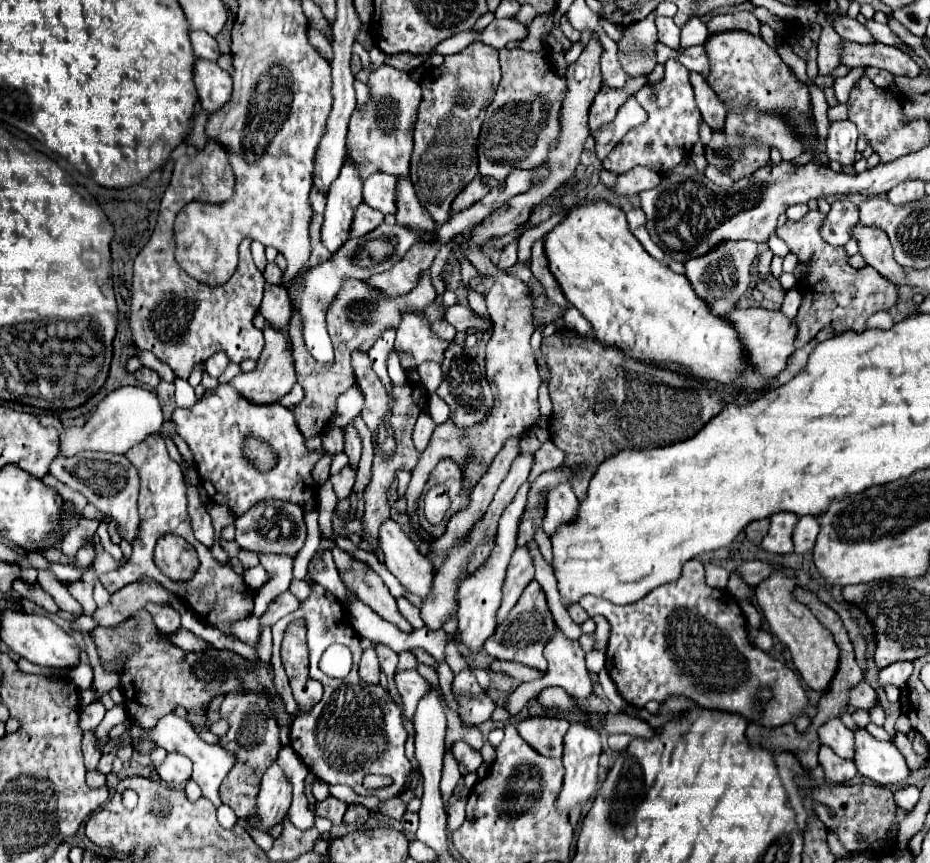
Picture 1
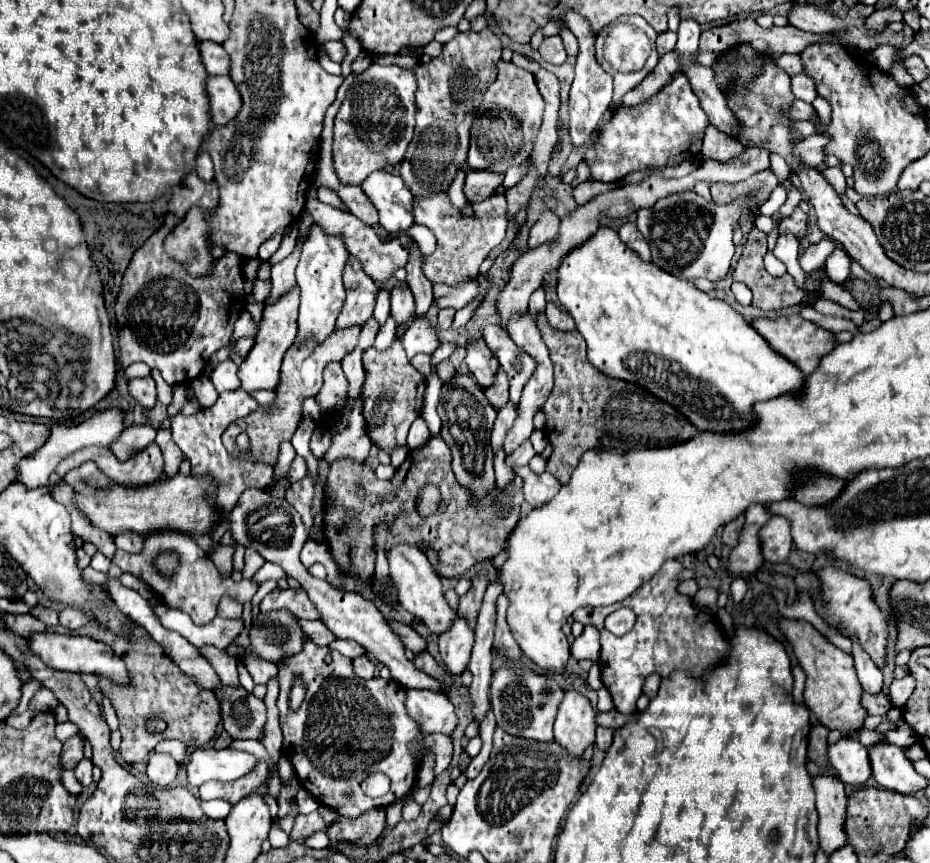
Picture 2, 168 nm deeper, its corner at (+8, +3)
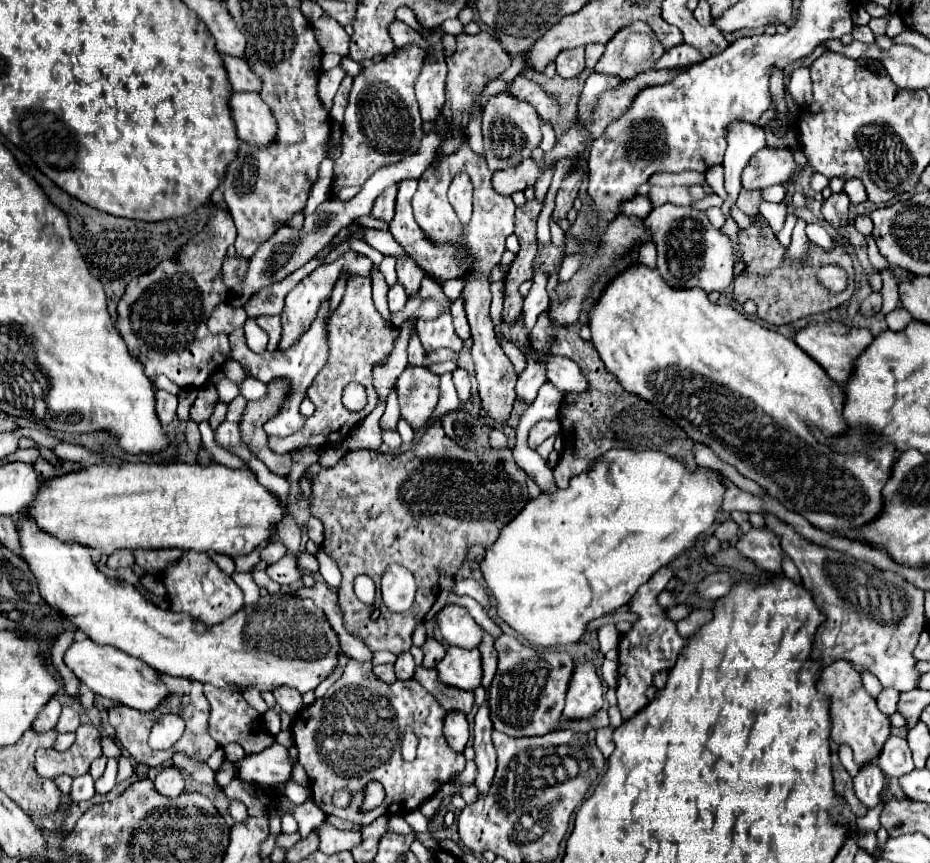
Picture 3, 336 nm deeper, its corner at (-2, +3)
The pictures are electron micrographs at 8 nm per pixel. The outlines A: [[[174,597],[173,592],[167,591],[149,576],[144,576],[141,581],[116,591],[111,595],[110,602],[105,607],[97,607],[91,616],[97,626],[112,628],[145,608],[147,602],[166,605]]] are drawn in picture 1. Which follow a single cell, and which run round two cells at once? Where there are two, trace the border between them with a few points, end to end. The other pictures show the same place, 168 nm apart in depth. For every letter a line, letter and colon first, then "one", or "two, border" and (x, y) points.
A: one

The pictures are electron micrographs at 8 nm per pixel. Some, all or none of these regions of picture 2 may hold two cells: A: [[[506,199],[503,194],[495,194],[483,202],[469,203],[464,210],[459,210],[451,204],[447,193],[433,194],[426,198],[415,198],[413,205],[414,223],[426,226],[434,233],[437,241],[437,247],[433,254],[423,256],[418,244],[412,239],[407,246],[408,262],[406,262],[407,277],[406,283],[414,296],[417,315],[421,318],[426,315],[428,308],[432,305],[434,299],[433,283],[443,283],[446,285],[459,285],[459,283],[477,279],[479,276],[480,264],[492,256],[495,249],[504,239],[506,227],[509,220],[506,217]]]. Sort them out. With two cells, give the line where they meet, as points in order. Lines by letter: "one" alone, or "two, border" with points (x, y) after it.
A: two, border (425, 256), (422, 259), (422, 272), (432, 283)

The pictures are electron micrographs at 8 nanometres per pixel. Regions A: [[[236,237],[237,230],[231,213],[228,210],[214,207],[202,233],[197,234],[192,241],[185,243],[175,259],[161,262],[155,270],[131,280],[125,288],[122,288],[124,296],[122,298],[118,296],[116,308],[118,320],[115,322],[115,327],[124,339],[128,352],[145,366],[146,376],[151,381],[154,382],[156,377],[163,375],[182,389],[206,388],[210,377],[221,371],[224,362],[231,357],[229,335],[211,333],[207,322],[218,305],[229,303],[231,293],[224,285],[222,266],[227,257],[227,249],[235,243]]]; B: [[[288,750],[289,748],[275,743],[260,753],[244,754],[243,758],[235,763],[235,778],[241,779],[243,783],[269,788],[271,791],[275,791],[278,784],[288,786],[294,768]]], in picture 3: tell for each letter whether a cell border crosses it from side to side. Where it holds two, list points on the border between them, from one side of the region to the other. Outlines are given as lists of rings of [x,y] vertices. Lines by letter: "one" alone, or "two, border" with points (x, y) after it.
A: one
B: one

